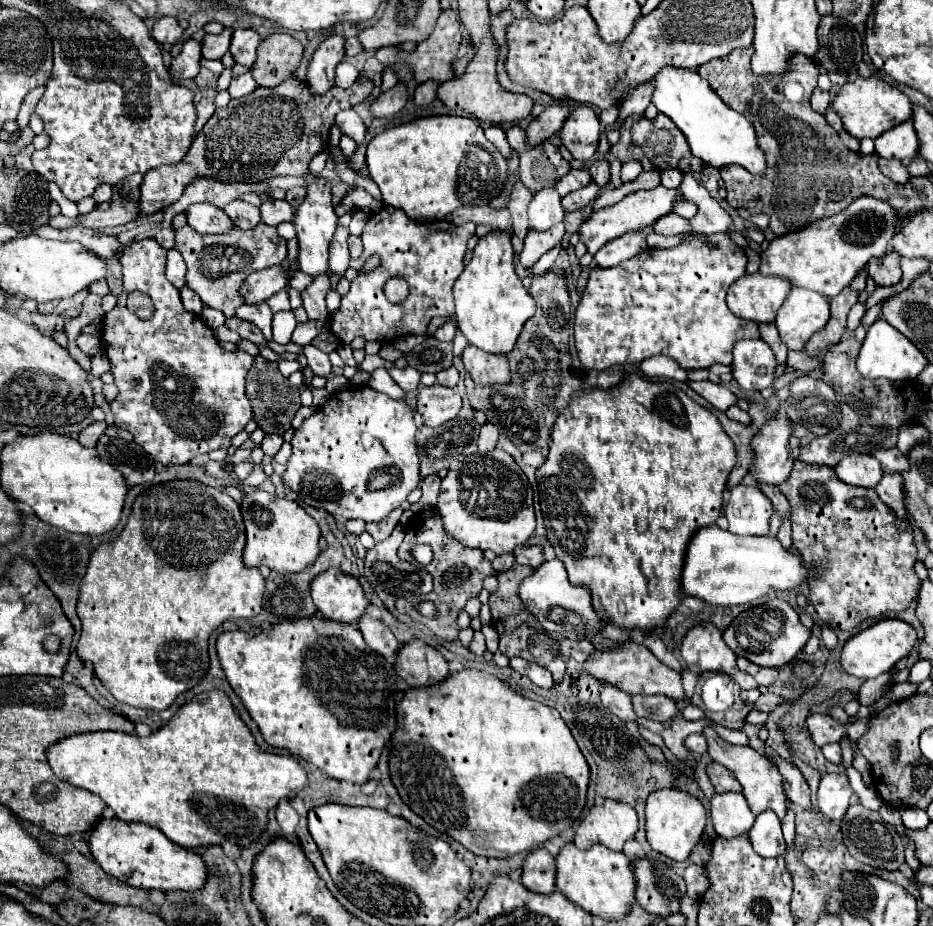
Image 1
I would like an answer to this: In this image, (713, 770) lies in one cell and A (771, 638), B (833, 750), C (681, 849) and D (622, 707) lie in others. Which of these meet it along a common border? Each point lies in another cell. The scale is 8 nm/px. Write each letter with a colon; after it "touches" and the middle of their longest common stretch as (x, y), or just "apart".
A: apart
B: apart
C: apart
D: apart

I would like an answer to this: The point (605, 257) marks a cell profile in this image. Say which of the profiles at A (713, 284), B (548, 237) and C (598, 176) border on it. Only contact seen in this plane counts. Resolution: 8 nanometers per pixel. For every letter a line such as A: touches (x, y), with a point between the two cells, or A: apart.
A: touches (622, 262)
B: apart
C: apart

